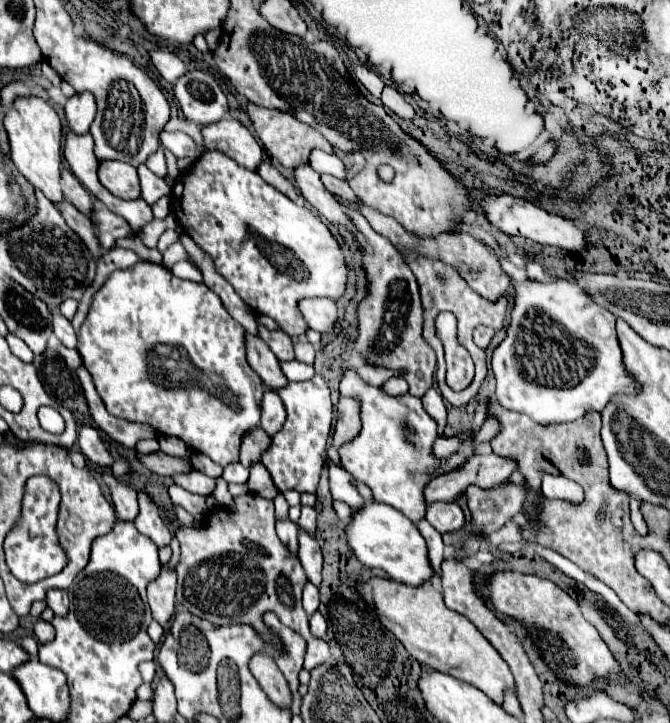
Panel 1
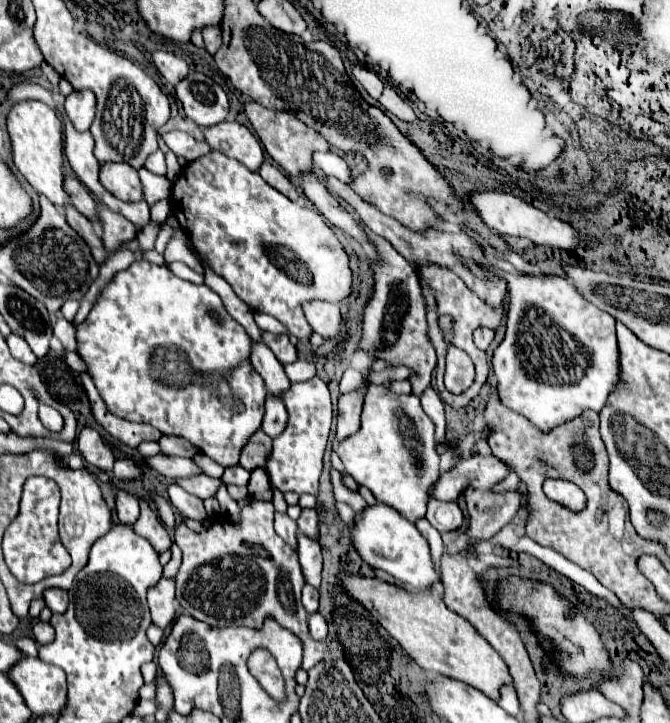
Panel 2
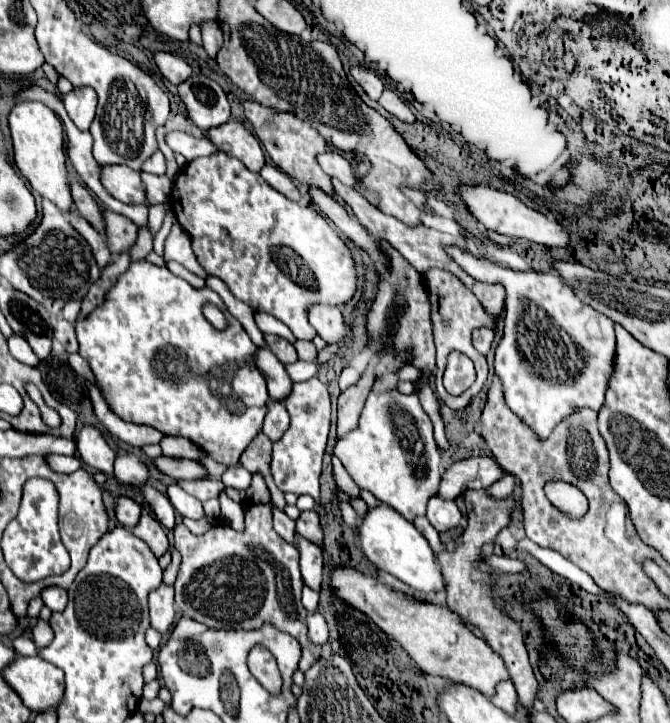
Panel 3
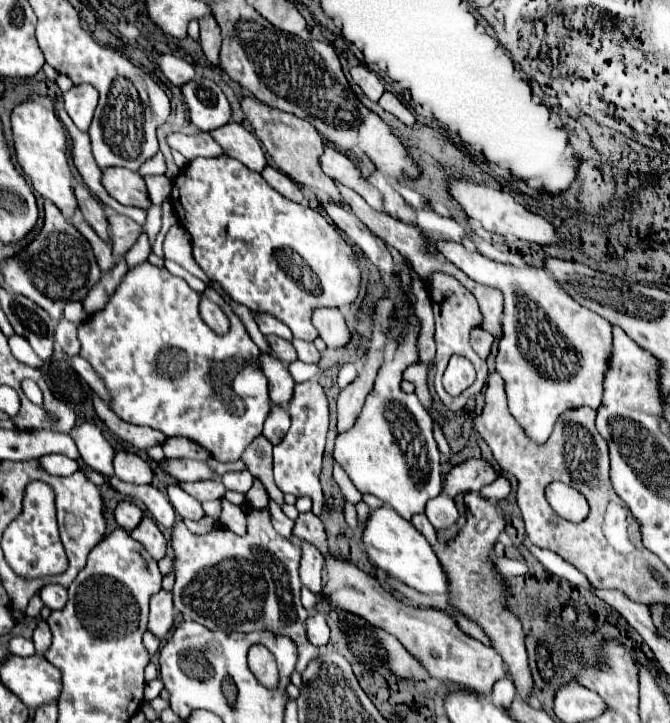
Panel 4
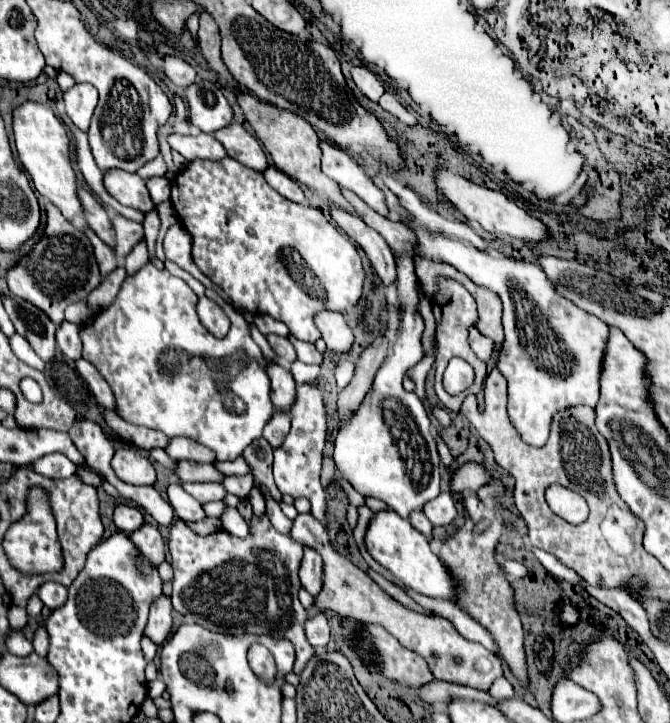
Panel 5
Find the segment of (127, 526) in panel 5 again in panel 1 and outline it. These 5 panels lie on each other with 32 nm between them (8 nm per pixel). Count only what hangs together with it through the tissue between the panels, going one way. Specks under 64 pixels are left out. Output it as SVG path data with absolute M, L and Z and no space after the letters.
M104 473L102 480L104 480L108 488L110 488L110 492L112 492L116 516L118 516L122 522L134 522L134 518L136 518L136 514L138 514L136 492L134 492L128 484L118 482L112 474Z

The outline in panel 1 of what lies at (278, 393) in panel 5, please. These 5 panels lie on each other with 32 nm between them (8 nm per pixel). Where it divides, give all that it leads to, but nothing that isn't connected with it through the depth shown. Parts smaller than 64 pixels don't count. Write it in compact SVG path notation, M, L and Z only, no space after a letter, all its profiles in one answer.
M246 334L246 356L248 364L254 368L254 372L260 374L266 388L278 392L280 386L288 386L288 378L282 374L278 358L272 354L264 340Z

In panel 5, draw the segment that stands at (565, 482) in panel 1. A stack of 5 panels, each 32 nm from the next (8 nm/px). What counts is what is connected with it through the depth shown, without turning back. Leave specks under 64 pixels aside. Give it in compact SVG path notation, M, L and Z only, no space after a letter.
M552 484L546 490L546 502L554 514L558 514L570 524L582 524L588 518L586 500L560 484Z

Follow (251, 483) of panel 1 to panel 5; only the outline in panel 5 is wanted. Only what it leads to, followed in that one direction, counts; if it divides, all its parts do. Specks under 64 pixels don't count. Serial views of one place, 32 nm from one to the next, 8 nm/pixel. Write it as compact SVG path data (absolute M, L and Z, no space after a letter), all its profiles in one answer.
M254 486L252 488L252 496L250 496L250 504L252 504L252 508L254 508L254 516L256 518L260 518L260 516L264 516L264 498L262 498L262 494L258 492L258 488Z

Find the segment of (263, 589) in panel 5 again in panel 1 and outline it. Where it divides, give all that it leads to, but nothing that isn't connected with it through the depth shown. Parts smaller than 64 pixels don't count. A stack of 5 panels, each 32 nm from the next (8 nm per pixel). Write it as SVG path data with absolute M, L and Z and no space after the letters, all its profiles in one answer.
M250 492L244 494L244 496L240 496L240 498L234 498L234 502L236 502L236 510L234 510L234 512L224 510L224 508L216 508L212 514L208 514L206 524L204 524L200 530L196 530L196 528L186 528L186 526L182 526L182 528L176 530L176 538L178 538L180 548L182 548L180 564L178 564L178 568L176 568L176 574L178 574L176 600L178 600L178 604L182 604L190 614L194 614L194 616L198 616L198 618L204 618L204 620L208 620L208 622L212 622L212 624L216 624L216 626L228 626L228 624L252 624L252 626L256 628L256 626L262 624L262 614L264 614L264 612L274 612L274 614L280 618L280 622L282 622L284 626L292 628L294 632L298 632L298 634L306 640L304 668L306 668L306 670L312 670L314 666L324 664L324 662L328 660L328 656L330 656L329 646L324 640L318 640L318 638L314 638L314 636L310 634L308 614L306 614L304 608L302 608L302 588L304 588L304 584L306 584L308 580L306 580L306 576L304 576L304 570L302 570L302 564L298 562L298 558L296 558L296 556L288 550L288 546L284 546L284 544L280 542L280 538L276 536L276 530L274 530L274 502L272 502L272 500L266 500L266 498L260 498L260 496L256 496L256 494L250 494Z

